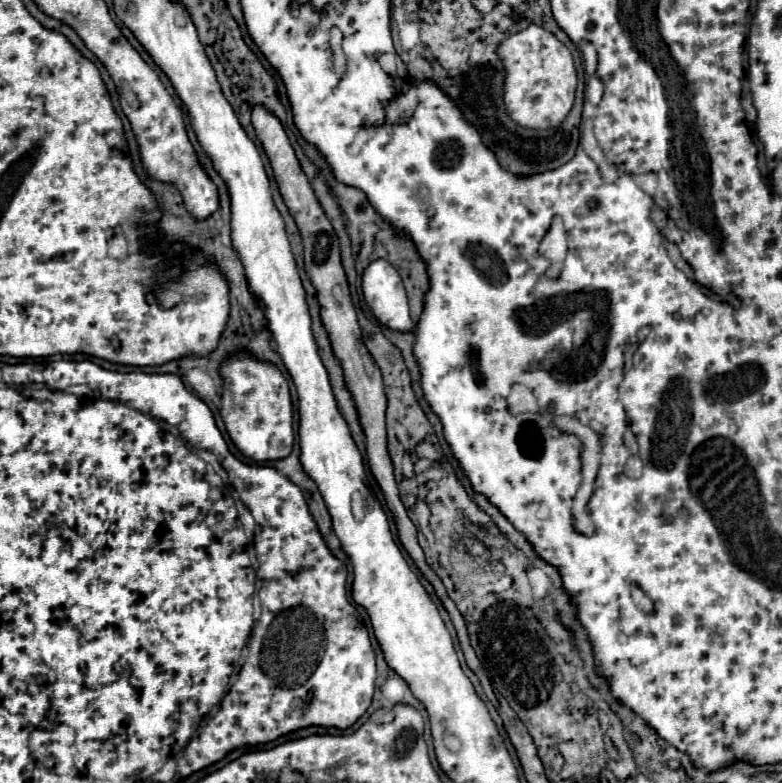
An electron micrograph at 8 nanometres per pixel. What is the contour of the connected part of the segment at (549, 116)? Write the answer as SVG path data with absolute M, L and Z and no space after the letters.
M531 23L524 31L508 37L498 47L498 55L506 67L504 103L508 115L530 129L548 129L562 123L574 105L576 91L576 67L568 47L550 31Z

